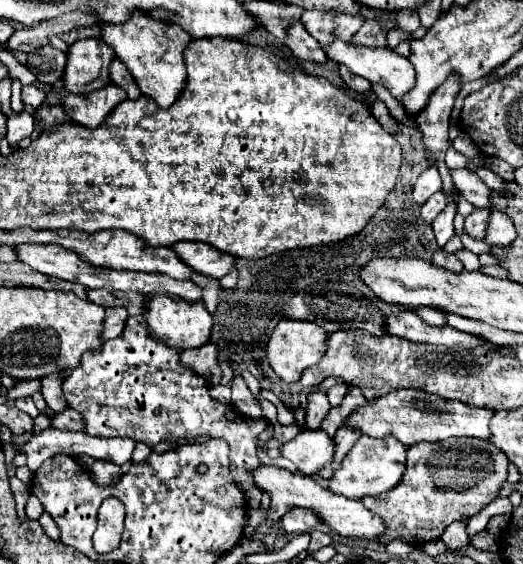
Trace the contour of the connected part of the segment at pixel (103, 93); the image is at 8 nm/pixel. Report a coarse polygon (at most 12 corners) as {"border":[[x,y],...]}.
{"border":[[110,84],[90,94],[64,88],[64,108],[74,122],[98,128],[128,96]]}

